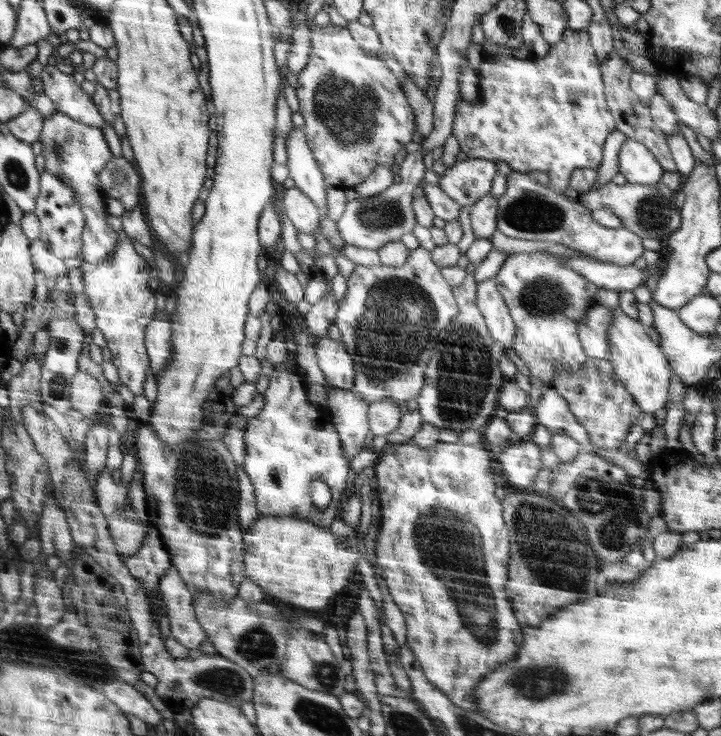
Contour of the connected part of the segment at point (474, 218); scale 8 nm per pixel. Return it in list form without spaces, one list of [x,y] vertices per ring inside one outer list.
[[[488,193],[470,207],[470,224],[475,237],[490,239],[497,229],[498,201]]]

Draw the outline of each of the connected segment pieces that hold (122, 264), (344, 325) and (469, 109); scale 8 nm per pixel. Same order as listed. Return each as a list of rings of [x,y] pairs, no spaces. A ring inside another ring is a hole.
[[[128,238],[120,241],[116,251],[103,263],[85,261],[82,264],[85,277],[84,292],[90,297],[94,312],[98,315],[98,329],[106,335],[113,362],[120,369],[120,380],[134,396],[143,394],[149,356],[145,347],[148,324],[159,312],[154,298],[155,289],[149,287],[152,280],[144,257],[136,252]]]
[[[421,246],[413,248],[409,252],[406,262],[397,267],[392,265],[383,265],[382,263],[376,266],[355,264],[352,274],[346,277],[346,284],[347,290],[344,299],[342,300],[342,304],[340,304],[339,310],[335,314],[336,318],[334,320],[334,325],[341,332],[340,341],[345,344],[346,352],[351,353],[351,356],[355,361],[355,387],[353,390],[355,390],[355,393],[364,399],[368,404],[380,402],[381,400],[390,400],[399,406],[404,405],[404,402],[408,402],[408,400],[416,398],[424,386],[426,362],[428,362],[430,360],[430,356],[432,356],[432,350],[428,350],[428,348],[434,348],[439,332],[445,330],[459,313],[457,302],[453,297],[452,287],[443,277],[442,269],[433,260],[431,252]]]
[[[568,27],[565,34],[556,45],[552,45],[548,54],[542,58],[529,57],[525,60],[520,60],[520,56],[489,56],[485,55],[482,63],[478,65],[478,70],[475,70],[478,75],[478,84],[476,88],[476,101],[470,103],[460,96],[458,104],[456,104],[456,111],[454,111],[454,123],[452,134],[459,142],[460,150],[467,155],[467,158],[474,157],[478,159],[486,159],[493,161],[502,161],[508,164],[514,171],[522,171],[529,173],[530,171],[541,171],[550,175],[555,192],[565,192],[568,189],[568,181],[570,175],[579,168],[590,168],[590,170],[597,170],[602,162],[602,146],[606,143],[607,136],[615,130],[615,118],[612,117],[608,106],[606,105],[606,95],[604,93],[604,84],[602,81],[602,72],[600,71],[599,60],[595,55],[594,46],[591,44],[591,36],[587,33],[587,29],[572,30]]]

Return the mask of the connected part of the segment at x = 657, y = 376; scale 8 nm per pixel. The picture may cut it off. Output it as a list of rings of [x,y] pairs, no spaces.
[[[620,307],[611,310],[612,325],[609,330],[610,352],[607,359],[614,366],[614,373],[625,384],[627,391],[636,397],[636,404],[648,414],[662,410],[668,402],[668,386],[670,386],[670,367],[664,352],[646,336],[642,324],[626,315]]]

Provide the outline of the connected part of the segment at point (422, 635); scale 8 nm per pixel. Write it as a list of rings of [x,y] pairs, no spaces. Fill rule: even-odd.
[[[412,440],[407,443],[387,443],[383,448],[382,455],[378,456],[375,469],[377,487],[374,491],[380,503],[378,547],[376,547],[377,566],[382,570],[382,577],[386,581],[388,591],[394,600],[394,604],[402,611],[407,626],[407,646],[414,654],[418,664],[423,668],[423,673],[432,684],[448,696],[456,705],[470,712],[477,712],[477,704],[473,692],[475,686],[494,668],[504,664],[506,660],[514,660],[518,646],[522,644],[522,630],[518,620],[514,618],[510,604],[506,600],[506,590],[504,584],[508,579],[507,564],[509,563],[509,531],[502,520],[502,507],[500,500],[496,498],[494,490],[494,478],[492,478],[492,468],[490,468],[490,458],[488,452],[484,452],[486,446],[484,442],[478,444],[464,444],[457,441],[448,443],[438,441],[428,448],[420,448]]]

